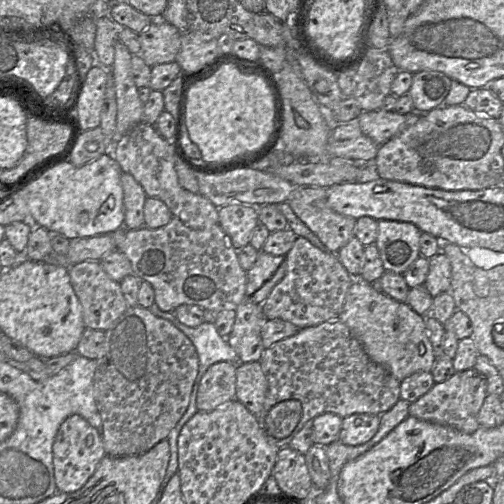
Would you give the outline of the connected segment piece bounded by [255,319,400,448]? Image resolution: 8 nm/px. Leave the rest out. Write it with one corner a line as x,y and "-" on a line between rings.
339,319
301,329
295,335
276,342
264,349
260,365
267,379
268,391
263,410
255,415
265,437
278,448
288,446
305,423
320,414
332,413
341,418
355,413
381,415
400,399
400,381
368,357
361,343

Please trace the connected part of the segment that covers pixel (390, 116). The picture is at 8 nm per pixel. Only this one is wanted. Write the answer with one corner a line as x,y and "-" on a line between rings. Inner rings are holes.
376,110
362,112
357,117
357,121
364,135
377,145
382,145
400,133
418,115
420,114
417,112
403,115
394,111
386,112

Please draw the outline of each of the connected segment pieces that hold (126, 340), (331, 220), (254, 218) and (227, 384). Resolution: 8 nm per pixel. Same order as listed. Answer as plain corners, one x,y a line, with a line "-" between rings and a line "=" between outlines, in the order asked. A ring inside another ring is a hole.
142,306
129,307
113,324
105,331
103,354
97,360
94,373
94,398
102,419
101,437
106,455
113,457
125,457
140,455
163,439
167,439
170,431
179,422
190,402
193,385
199,370
199,360
196,348
191,340
170,321
154,315
148,308
=
296,187
287,202
329,252
337,254
355,237
356,219
341,215
329,207
327,188
=
242,203
218,208
218,217
221,229
229,237
235,249
250,244
253,230
260,223
258,208
=
220,361
206,370
197,391
198,411
210,412
236,397
236,364

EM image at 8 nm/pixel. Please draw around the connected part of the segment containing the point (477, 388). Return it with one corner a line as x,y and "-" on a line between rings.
474,368
455,372
448,380
434,383
431,389
409,405
409,415
417,419
453,428
465,434
479,426
478,412
487,396
486,377

